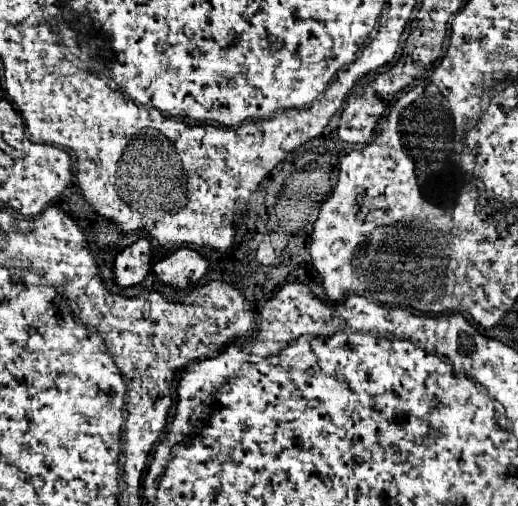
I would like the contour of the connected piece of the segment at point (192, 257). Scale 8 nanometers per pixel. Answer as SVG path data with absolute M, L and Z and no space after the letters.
M180 248L156 262L152 268L160 284L172 286L180 292L186 290L188 284L196 284L206 274L206 270L208 262L192 248Z

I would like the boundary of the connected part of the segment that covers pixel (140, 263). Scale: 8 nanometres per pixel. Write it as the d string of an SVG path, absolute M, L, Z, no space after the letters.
M140 238L138 242L124 248L114 260L114 268L112 268L114 282L120 288L140 284L150 270L150 256L152 256L152 248L148 238Z

